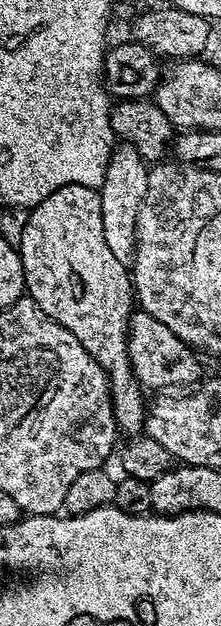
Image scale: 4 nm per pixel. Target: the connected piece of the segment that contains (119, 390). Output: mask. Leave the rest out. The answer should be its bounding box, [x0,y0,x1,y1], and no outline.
[19,184,147,433]

